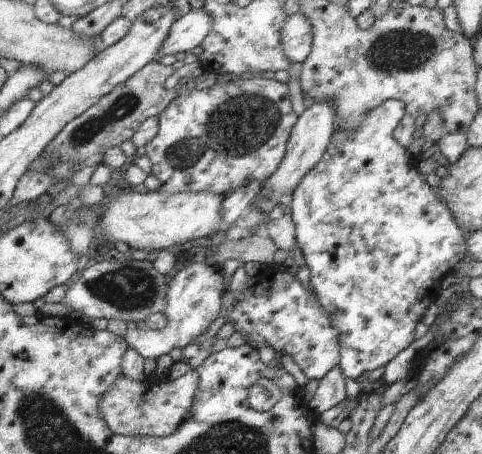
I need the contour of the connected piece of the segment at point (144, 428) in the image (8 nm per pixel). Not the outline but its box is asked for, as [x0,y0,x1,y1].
[100,370,200,437]

